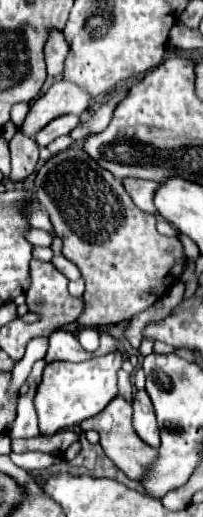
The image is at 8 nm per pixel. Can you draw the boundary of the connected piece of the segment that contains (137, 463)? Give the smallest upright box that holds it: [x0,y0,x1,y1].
[78,395,156,481]

